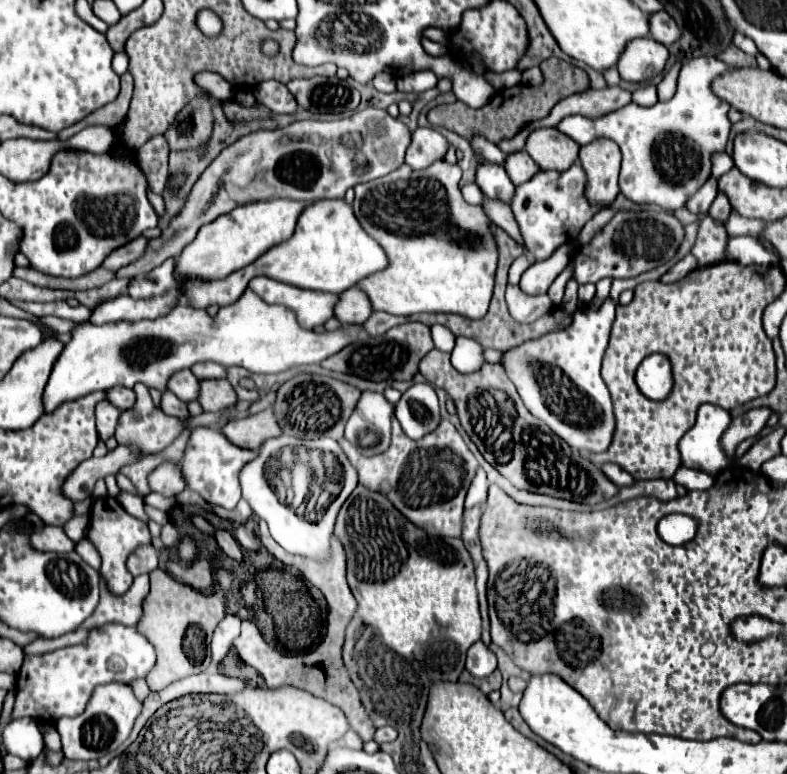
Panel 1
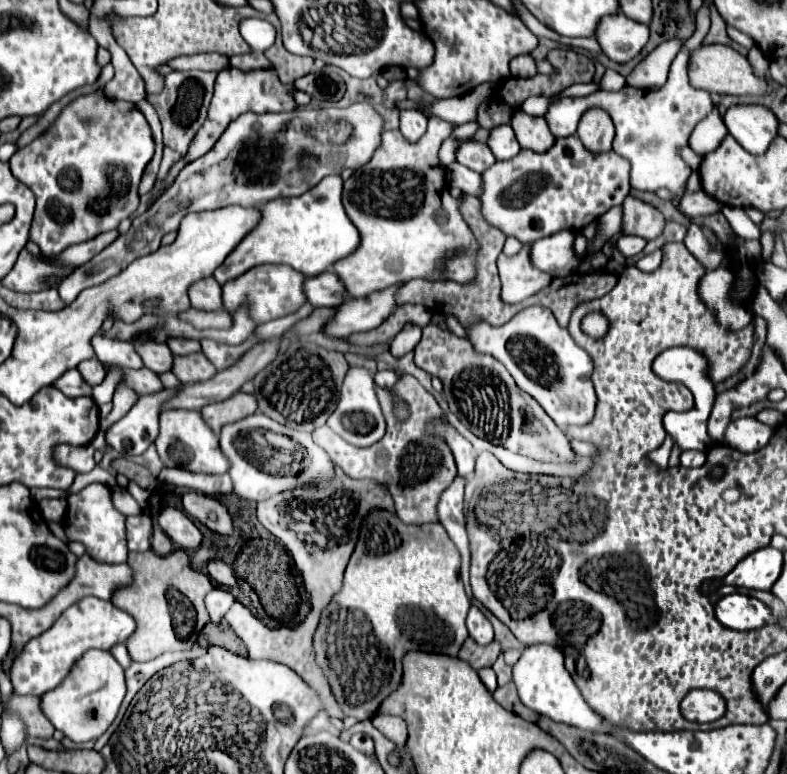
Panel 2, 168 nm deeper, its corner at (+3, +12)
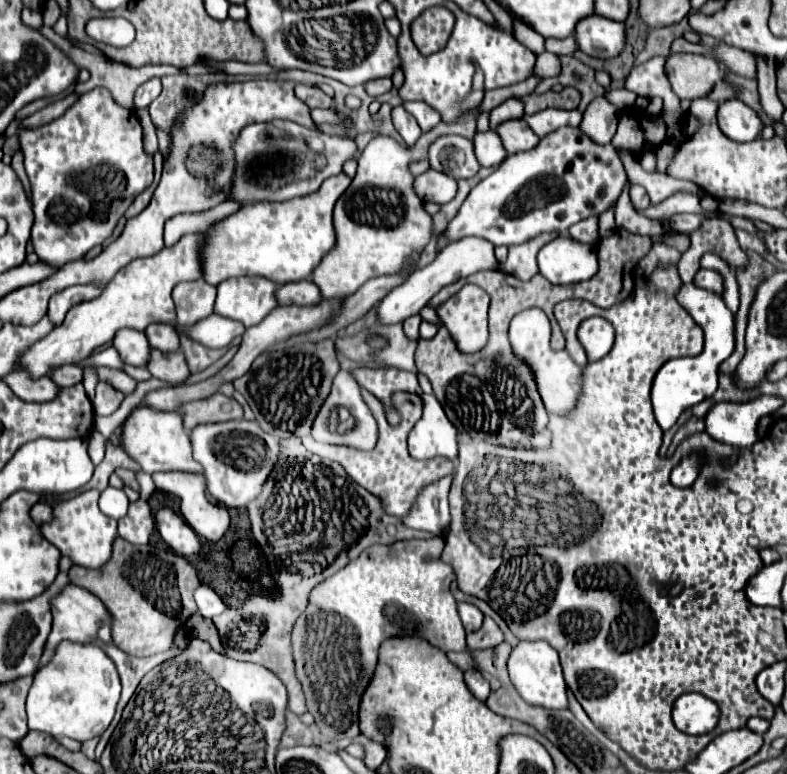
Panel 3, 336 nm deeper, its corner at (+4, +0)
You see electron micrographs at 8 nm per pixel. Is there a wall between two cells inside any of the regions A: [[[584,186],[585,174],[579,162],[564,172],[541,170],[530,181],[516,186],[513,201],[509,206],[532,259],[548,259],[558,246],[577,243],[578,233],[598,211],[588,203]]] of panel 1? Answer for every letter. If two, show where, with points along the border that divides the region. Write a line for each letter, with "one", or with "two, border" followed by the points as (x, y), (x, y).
A: one

